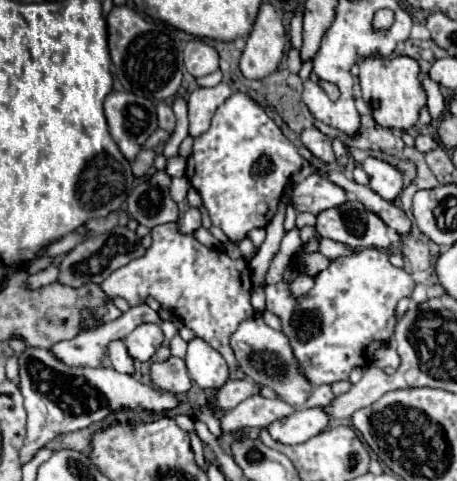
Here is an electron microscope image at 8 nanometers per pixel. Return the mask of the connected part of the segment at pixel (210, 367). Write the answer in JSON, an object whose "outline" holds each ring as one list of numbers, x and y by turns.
{"outline":[[192,338,186,352,186,368,190,378,200,388,220,388,228,380,228,364,212,346,202,338]]}

